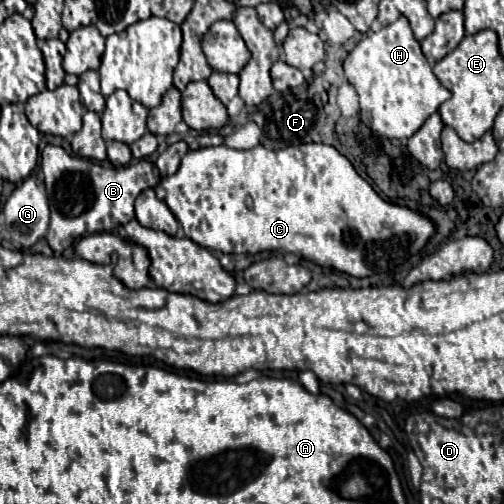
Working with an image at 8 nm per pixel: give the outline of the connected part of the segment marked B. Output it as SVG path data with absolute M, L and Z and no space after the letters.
M50 144L40 152L40 168L50 202L50 228L46 240L54 254L60 254L86 234L120 230L134 218L136 196L160 182L158 168L148 160L136 160L122 168L104 168L98 162L70 156L64 148Z

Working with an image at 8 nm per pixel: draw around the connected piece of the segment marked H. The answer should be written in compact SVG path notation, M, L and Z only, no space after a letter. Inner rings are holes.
M398 18L378 32L366 34L354 50L348 52L344 74L360 96L360 120L386 138L410 138L410 134L450 98L450 92L438 82L426 62L406 18Z

